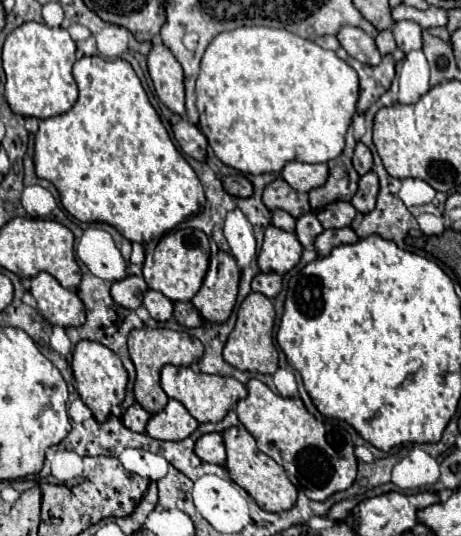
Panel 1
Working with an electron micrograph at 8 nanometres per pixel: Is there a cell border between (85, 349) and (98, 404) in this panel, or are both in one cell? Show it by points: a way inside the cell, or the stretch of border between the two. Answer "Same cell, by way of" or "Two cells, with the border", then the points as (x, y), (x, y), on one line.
Same cell, by way of (79, 353), (95, 388)

